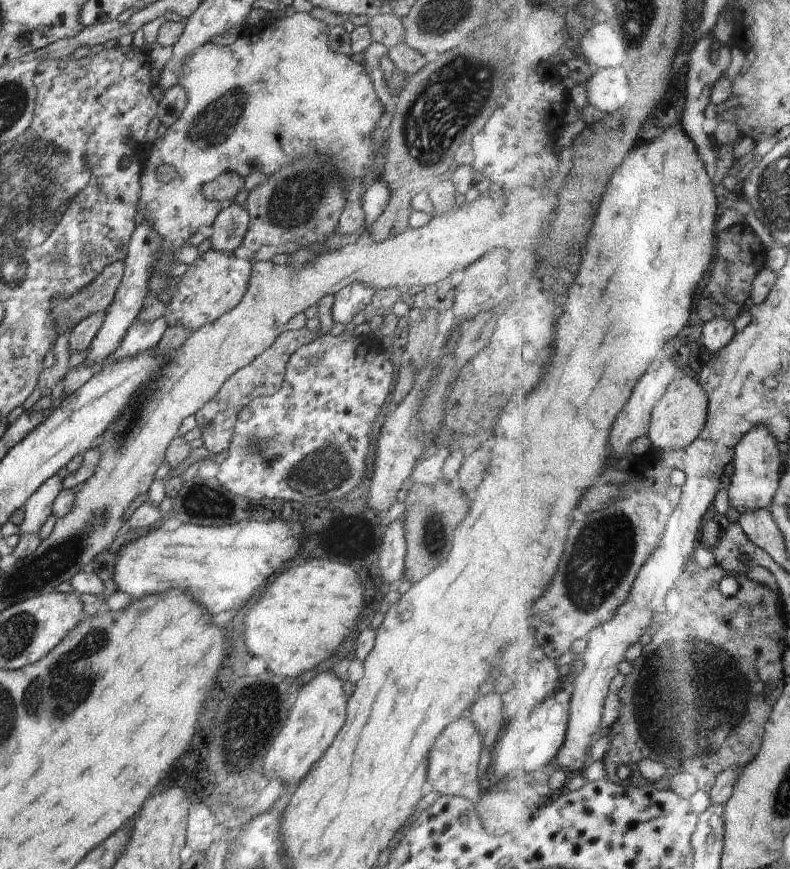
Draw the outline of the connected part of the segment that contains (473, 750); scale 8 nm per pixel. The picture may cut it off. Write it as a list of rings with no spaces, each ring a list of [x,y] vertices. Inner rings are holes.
[[[469,718],[448,724],[432,746],[428,756],[427,780],[439,795],[458,796],[470,800],[475,806],[482,796],[481,780],[478,778],[480,755],[484,750],[482,735]]]

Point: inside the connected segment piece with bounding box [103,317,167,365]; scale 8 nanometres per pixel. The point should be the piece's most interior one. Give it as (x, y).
(141, 337)

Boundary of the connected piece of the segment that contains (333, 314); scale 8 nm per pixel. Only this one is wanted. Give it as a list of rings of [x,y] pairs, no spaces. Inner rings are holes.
[[[353,283],[342,288],[333,300],[330,311],[331,323],[347,325],[353,318],[362,313],[371,303],[376,290],[366,287],[362,283]]]

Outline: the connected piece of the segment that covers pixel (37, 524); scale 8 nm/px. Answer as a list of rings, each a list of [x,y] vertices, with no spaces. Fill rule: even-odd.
[[[56,474],[46,480],[46,483],[42,484],[33,496],[30,496],[24,506],[26,516],[24,516],[24,520],[18,528],[19,536],[22,536],[22,534],[38,534],[52,515],[52,504],[54,504],[56,496],[62,491],[62,480]]]

